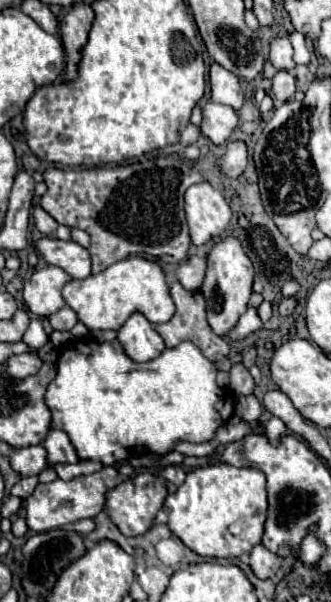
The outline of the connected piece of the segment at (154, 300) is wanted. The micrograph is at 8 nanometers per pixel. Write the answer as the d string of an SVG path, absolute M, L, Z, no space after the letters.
M126 257L106 267L98 275L74 279L62 289L62 295L90 331L118 329L132 313L146 315L146 319L150 319L154 325L166 323L174 315L174 301L170 297L170 287L162 267L144 257Z

